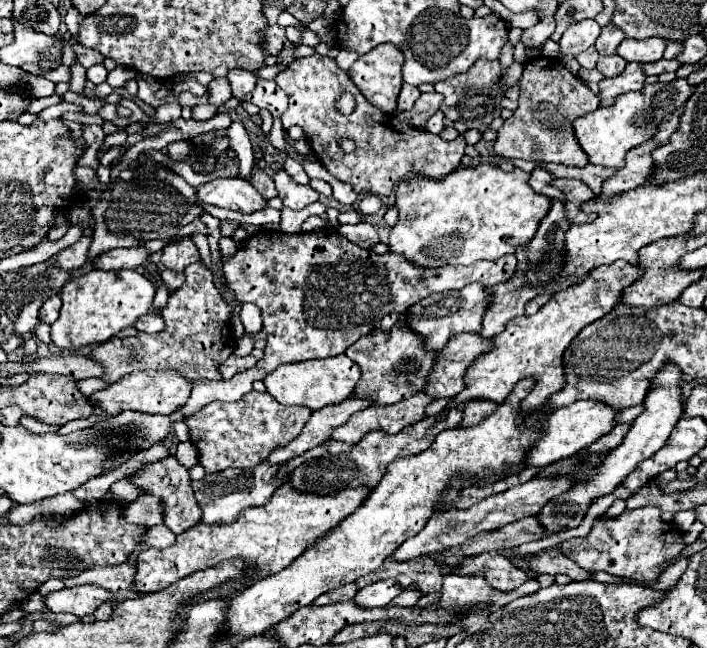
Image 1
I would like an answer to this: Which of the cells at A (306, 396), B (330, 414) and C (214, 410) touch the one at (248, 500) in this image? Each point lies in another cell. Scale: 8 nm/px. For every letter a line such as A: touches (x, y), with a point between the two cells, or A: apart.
A: apart
B: touches (271, 464)
C: touches (235, 467)

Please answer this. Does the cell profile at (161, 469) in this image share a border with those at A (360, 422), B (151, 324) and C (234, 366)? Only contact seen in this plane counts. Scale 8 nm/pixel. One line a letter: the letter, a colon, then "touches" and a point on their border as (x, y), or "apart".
A: apart
B: apart
C: apart

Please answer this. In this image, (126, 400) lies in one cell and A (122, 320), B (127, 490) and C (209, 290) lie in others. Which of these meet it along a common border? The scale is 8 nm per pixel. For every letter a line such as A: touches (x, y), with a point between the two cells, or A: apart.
A: apart
B: apart
C: touches (153, 370)

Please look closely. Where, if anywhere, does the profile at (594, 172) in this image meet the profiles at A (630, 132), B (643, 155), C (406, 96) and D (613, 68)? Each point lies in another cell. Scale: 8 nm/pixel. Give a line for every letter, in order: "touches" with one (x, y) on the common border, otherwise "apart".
A: touches (603, 166)
B: touches (603, 180)
C: apart
D: apart

